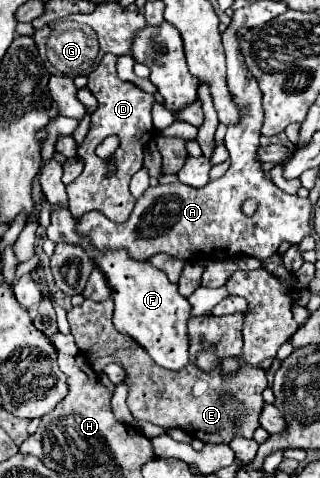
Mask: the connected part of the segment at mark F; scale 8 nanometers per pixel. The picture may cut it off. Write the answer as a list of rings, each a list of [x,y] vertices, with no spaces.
[[[57,209],[51,213],[51,225],[47,227],[47,237],[55,243],[69,241],[81,245],[95,259],[97,267],[103,271],[113,291],[113,301],[115,301],[113,323],[117,331],[133,337],[139,345],[143,345],[149,351],[151,359],[165,369],[179,371],[189,363],[187,323],[191,319],[191,305],[183,295],[179,295],[175,283],[171,283],[159,269],[151,267],[149,263],[133,261],[125,251],[115,251],[115,253],[95,251],[87,239],[77,235],[75,217],[69,213],[69,209]]]

